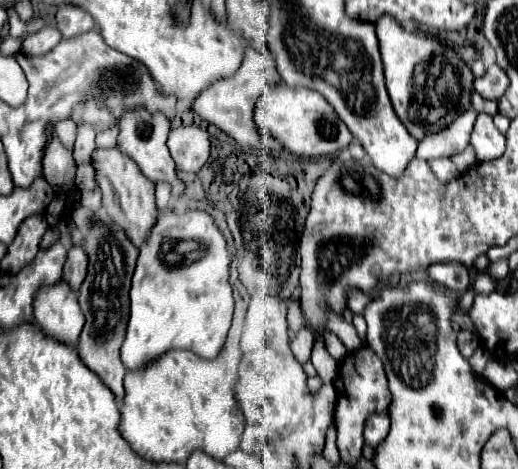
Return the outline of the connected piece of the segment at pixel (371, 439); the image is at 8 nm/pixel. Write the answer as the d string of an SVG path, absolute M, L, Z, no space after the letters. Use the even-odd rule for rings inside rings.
M383 413L383 415L371 415L367 421L365 421L365 429L363 429L363 439L365 439L365 445L371 445L371 447L377 447L389 433L389 415Z

